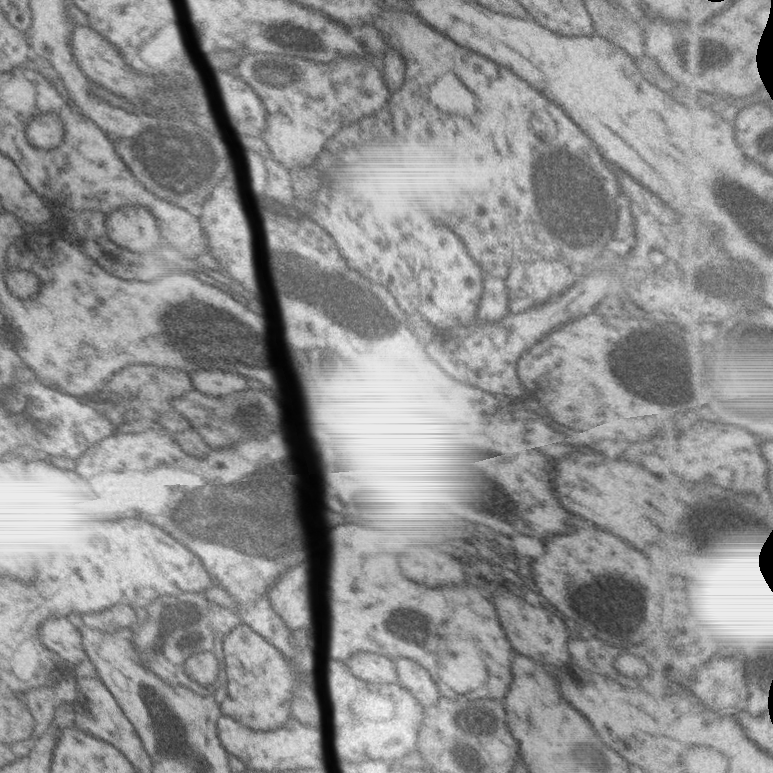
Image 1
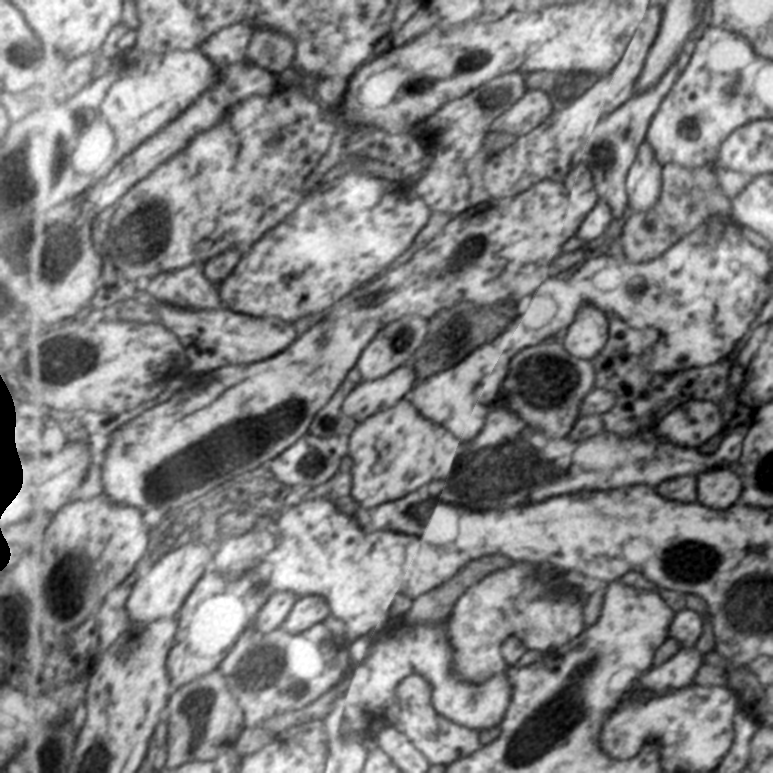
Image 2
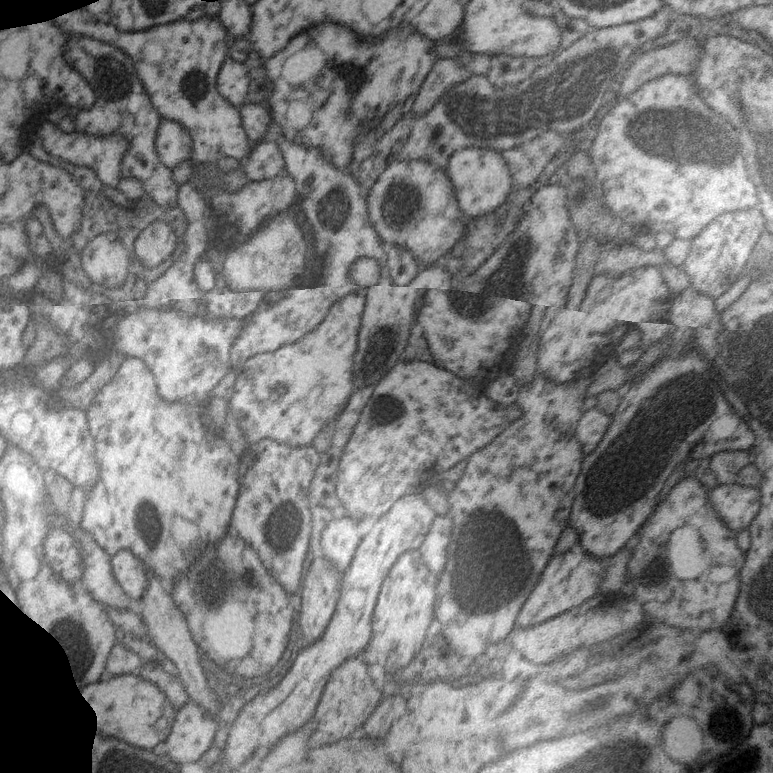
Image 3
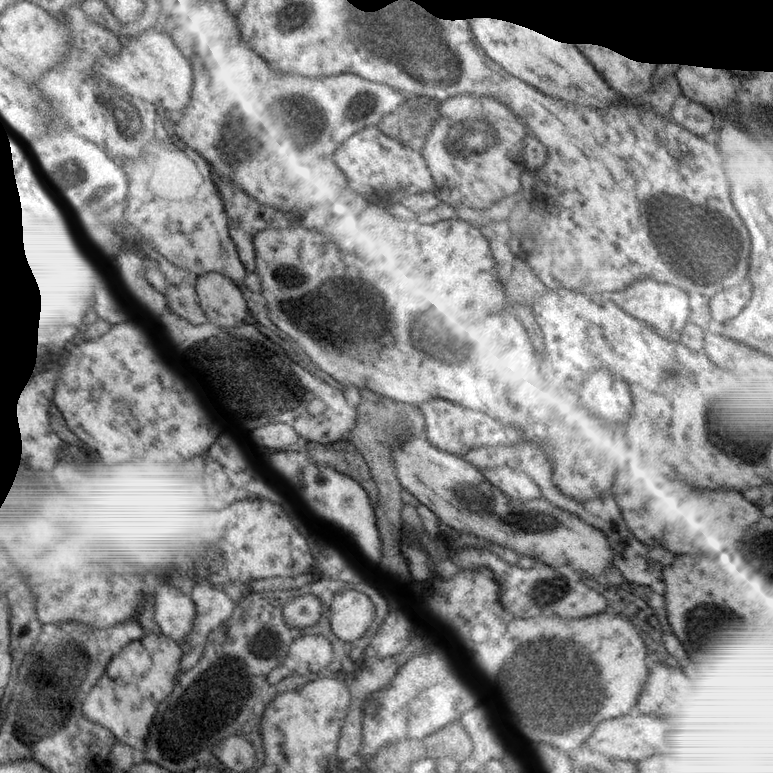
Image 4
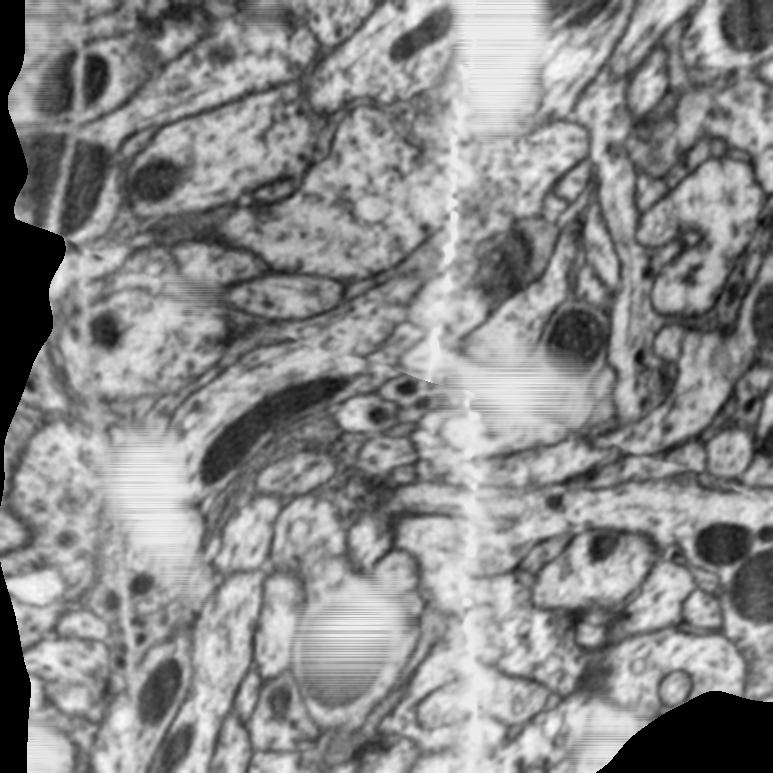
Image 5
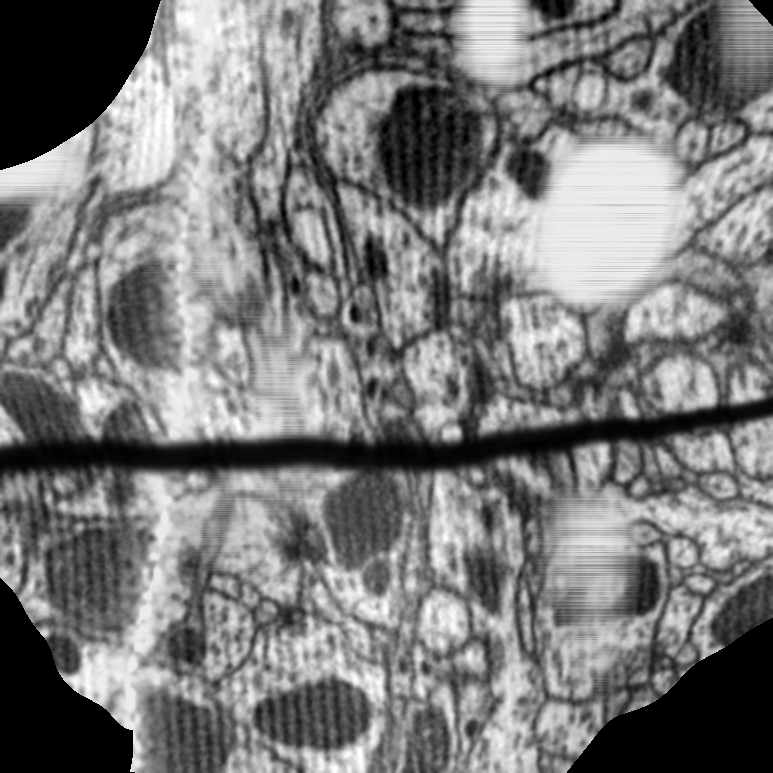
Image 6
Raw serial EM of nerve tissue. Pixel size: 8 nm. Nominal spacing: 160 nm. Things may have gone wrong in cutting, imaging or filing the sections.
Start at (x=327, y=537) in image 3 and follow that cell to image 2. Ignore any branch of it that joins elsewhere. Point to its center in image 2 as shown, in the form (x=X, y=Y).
(x=368, y=399)

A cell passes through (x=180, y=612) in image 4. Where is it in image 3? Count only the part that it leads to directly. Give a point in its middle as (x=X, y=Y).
(x=173, y=145)

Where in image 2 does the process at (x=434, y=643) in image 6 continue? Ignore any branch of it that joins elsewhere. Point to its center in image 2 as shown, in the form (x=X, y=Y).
(x=644, y=184)

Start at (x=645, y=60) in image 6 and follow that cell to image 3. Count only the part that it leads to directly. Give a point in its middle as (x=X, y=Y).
(x=60, y=550)

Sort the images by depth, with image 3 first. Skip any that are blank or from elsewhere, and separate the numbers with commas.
3, 6, 4, 1, 2, 5

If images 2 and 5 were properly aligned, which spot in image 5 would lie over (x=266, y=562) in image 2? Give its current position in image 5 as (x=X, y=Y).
(x=324, y=518)

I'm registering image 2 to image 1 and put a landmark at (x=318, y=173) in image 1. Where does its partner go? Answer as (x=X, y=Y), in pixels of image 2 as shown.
(x=426, y=188)

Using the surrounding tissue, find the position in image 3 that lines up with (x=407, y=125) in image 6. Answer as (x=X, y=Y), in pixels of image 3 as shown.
(x=218, y=608)

